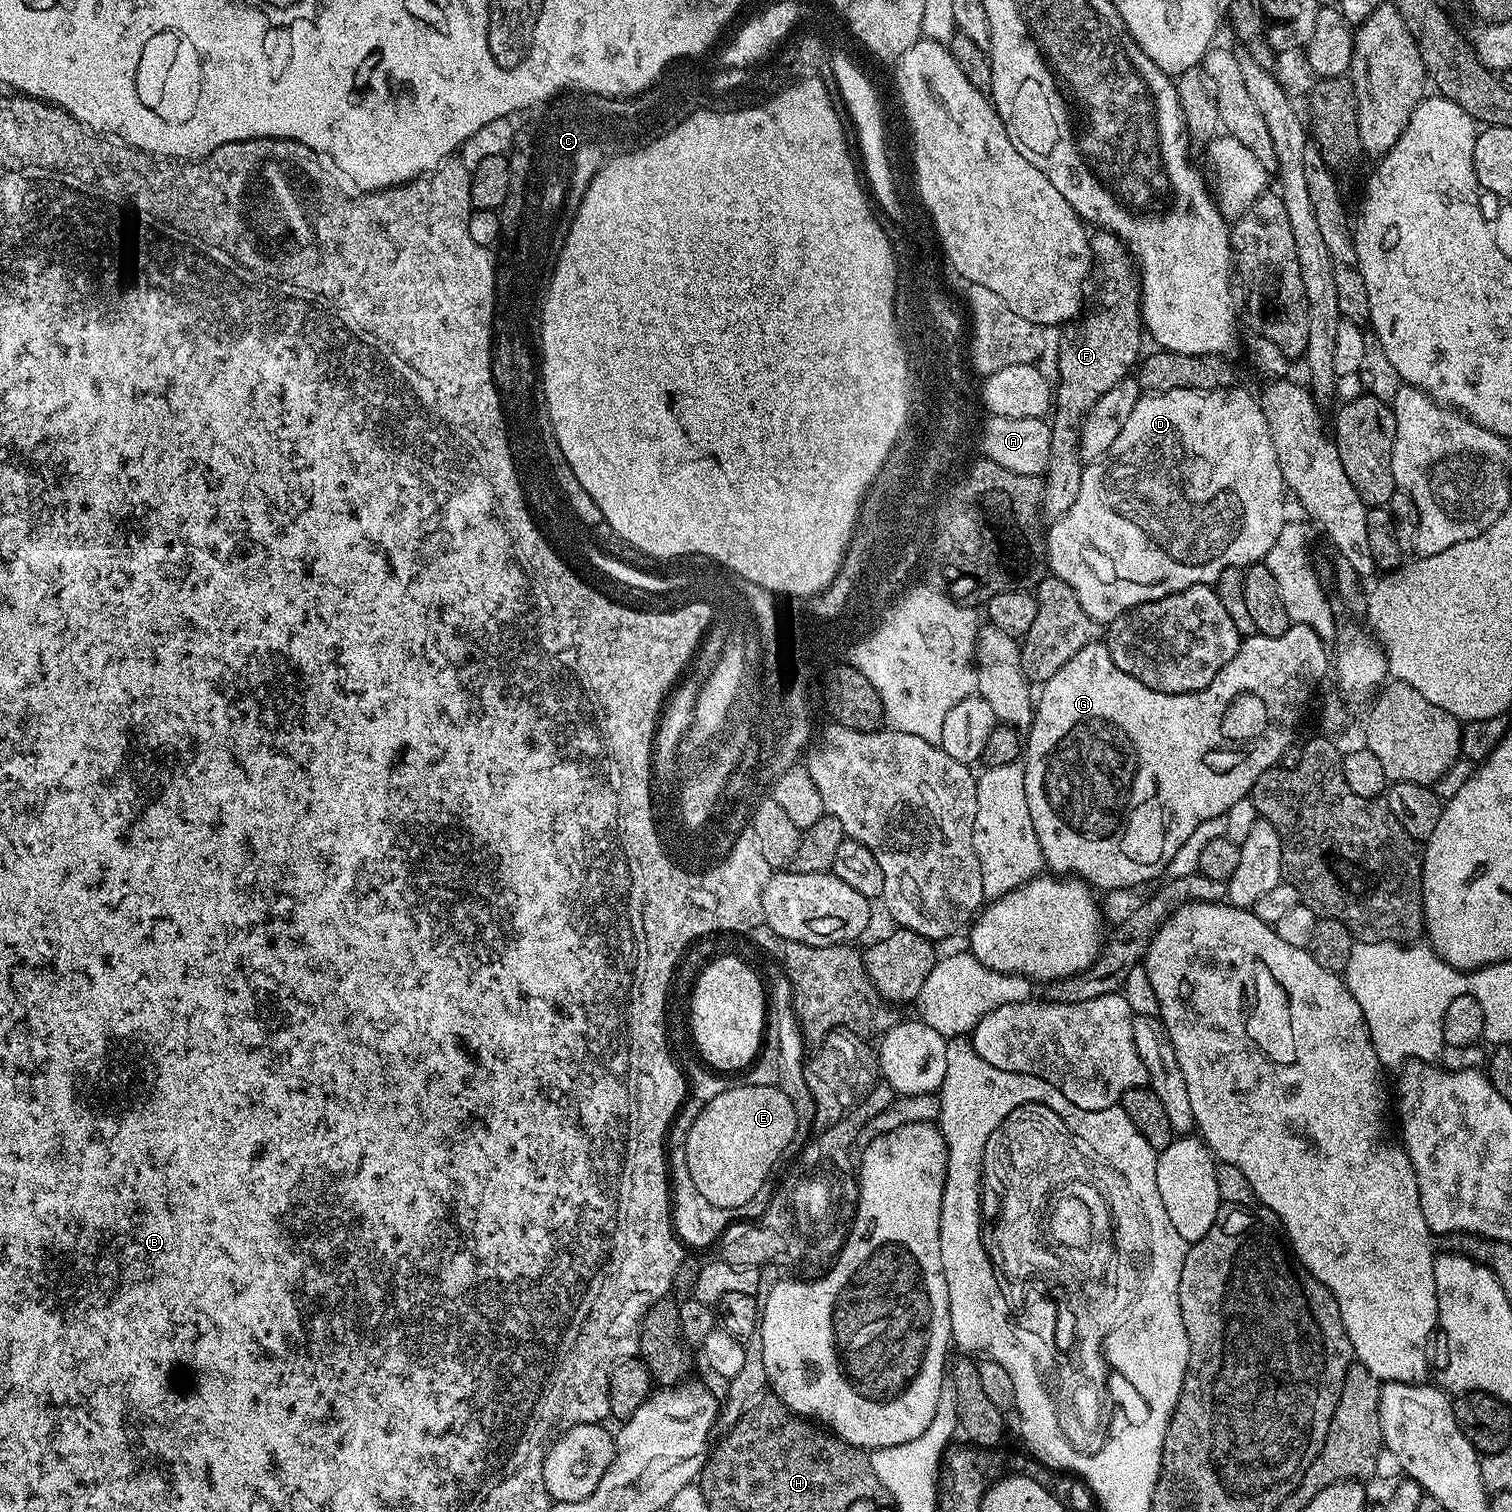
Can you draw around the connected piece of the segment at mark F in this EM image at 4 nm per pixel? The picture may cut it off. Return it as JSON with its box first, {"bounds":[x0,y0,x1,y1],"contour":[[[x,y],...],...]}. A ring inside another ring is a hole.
{"bounds":[1042,231,1142,518],"contour":[[[1097,231],[1091,237],[1092,254],[1095,271],[1100,271],[1100,305],[1092,313],[1063,325],[1060,336],[1060,349],[1056,352],[1056,372],[1060,381],[1054,384],[1054,411],[1050,416],[1052,425],[1052,441],[1050,442],[1050,462],[1048,471],[1044,473],[1044,503],[1042,512],[1045,517],[1057,518],[1063,516],[1070,506],[1074,506],[1074,498],[1078,498],[1078,486],[1082,486],[1082,474],[1085,465],[1080,459],[1080,425],[1084,416],[1114,386],[1119,380],[1125,379],[1128,372],[1137,367],[1140,352],[1140,332],[1142,336],[1142,321],[1140,319],[1140,278],[1134,263],[1134,257],[1123,241],[1112,232]]]}

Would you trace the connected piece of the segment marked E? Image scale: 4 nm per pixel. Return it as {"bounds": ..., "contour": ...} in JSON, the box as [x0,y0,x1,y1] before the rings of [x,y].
{"bounds":[682,1082,802,1208],"contour":[[[755,1082],[745,1084],[737,1083],[738,1086],[730,1086],[724,1093],[718,1094],[716,1098],[711,1100],[704,1109],[698,1114],[698,1118],[694,1118],[694,1122],[688,1125],[688,1134],[683,1137],[682,1147],[686,1154],[686,1166],[690,1166],[690,1178],[694,1181],[694,1186],[698,1190],[698,1194],[702,1194],[702,1198],[706,1198],[706,1202],[710,1202],[710,1206],[722,1206],[723,1208],[737,1208],[745,1202],[750,1202],[750,1198],[754,1198],[754,1194],[758,1194],[758,1190],[762,1190],[768,1183],[768,1175],[772,1172],[772,1167],[780,1160],[780,1155],[787,1150],[792,1144],[792,1139],[796,1136],[796,1127],[800,1128],[802,1124],[798,1111],[793,1107],[786,1095],[776,1089],[774,1086],[766,1085],[763,1082]]]}

